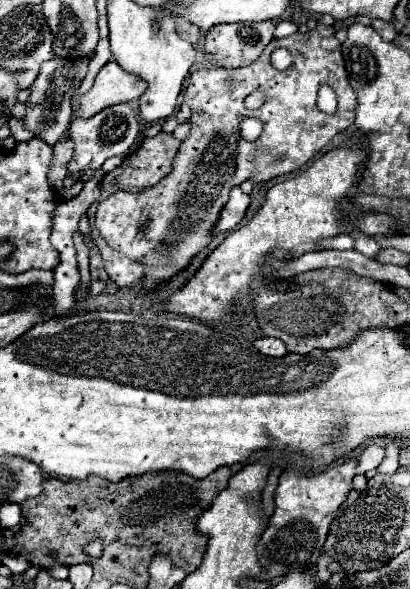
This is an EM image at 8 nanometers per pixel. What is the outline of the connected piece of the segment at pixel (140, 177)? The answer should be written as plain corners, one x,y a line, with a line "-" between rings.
159,132
155,138
145,138
141,142
141,146
133,152
133,156
131,154
125,156
125,160
123,160
123,164
119,168
115,168
113,172
103,176
103,180
101,180
101,198
107,198
107,196
119,192
119,190
141,192
145,188
155,186
165,174
171,172
177,148
179,148
179,140
173,134

